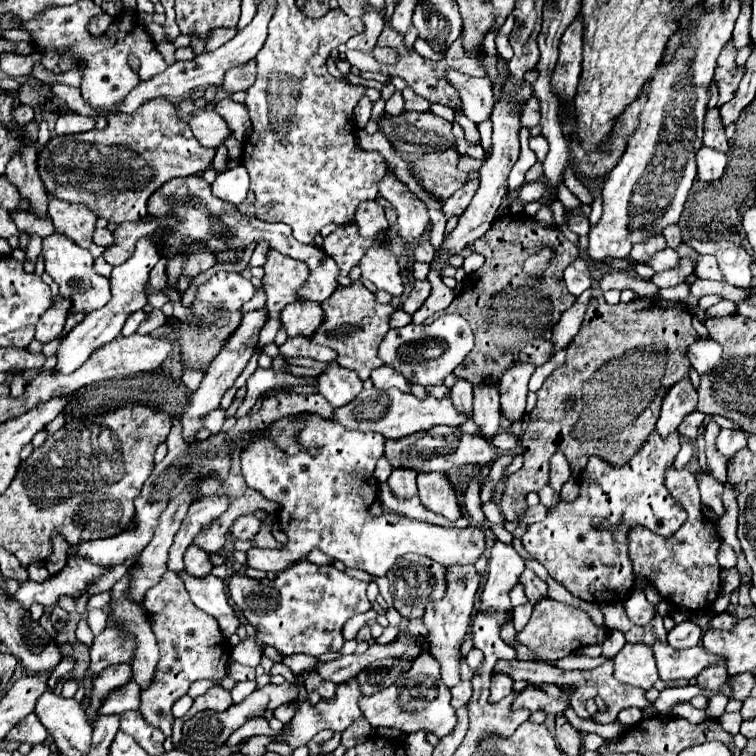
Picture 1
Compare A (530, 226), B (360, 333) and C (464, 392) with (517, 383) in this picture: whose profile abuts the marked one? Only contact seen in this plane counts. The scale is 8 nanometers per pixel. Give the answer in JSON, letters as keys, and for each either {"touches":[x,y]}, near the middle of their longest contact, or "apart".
{"A":{"touches":[513,363]},"B":"apart","C":"apart"}

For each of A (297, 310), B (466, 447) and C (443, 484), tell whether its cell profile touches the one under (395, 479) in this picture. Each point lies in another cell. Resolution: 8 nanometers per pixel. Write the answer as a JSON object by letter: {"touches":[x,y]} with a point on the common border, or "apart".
{"A":"apart","B":{"touches":[407,467]},"C":{"touches":[416,483]}}

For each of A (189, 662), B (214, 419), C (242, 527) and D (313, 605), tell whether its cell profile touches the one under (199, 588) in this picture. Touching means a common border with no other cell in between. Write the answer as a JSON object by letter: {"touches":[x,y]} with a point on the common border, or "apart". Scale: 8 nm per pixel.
{"A":{"touches":[200,608]},"B":"apart","C":"apart","D":{"touches":[236,609]}}

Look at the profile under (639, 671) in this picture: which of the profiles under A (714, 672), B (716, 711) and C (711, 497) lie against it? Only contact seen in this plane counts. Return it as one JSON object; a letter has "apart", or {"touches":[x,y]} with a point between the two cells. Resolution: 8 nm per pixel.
{"A":"apart","B":"apart","C":"apart"}

